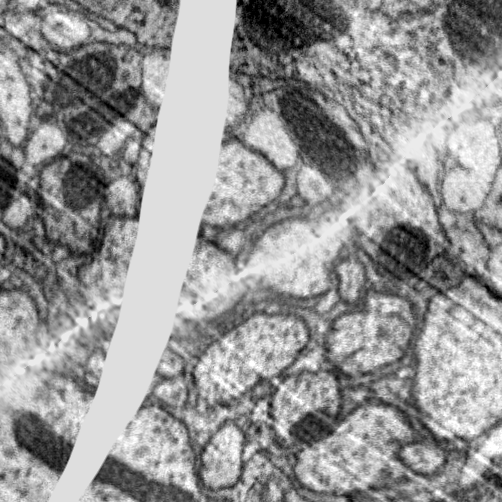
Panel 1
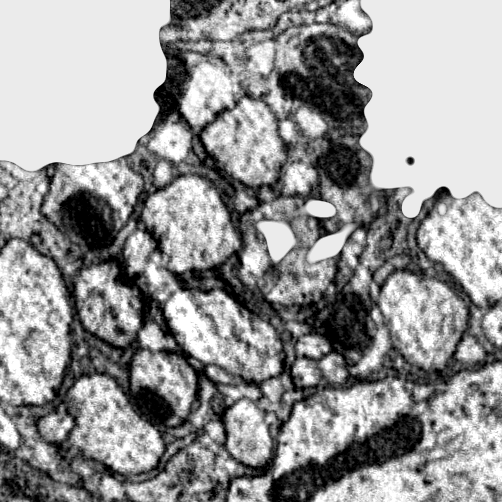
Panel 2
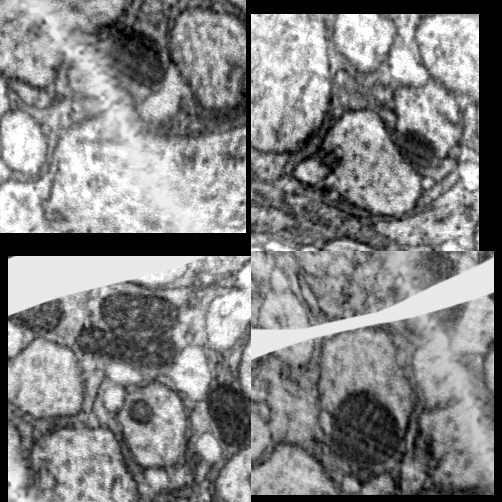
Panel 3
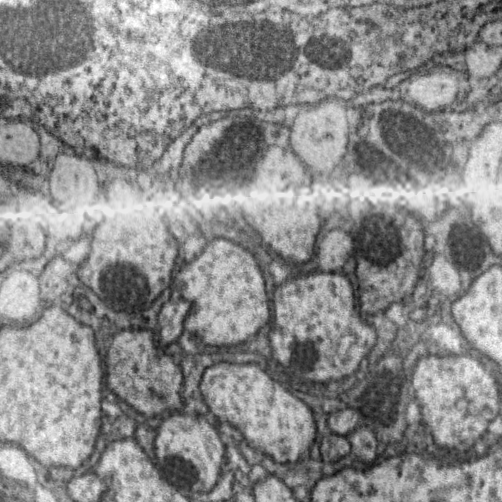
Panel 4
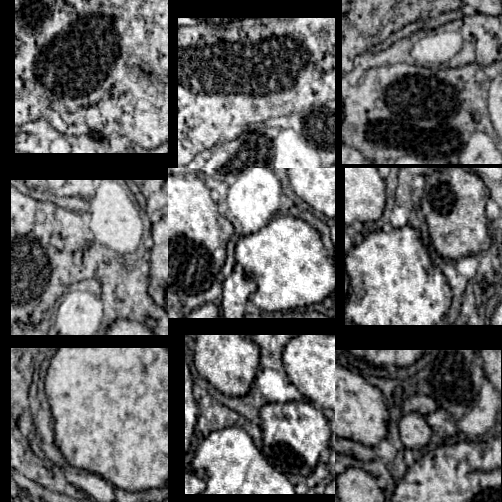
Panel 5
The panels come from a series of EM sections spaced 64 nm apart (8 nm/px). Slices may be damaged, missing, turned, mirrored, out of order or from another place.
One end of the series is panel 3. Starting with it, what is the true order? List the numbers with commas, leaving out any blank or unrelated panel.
3, 5, 2, 1, 4

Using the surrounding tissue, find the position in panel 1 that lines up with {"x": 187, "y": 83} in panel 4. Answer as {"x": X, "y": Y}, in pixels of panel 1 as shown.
{"x": 342, "y": 58}

